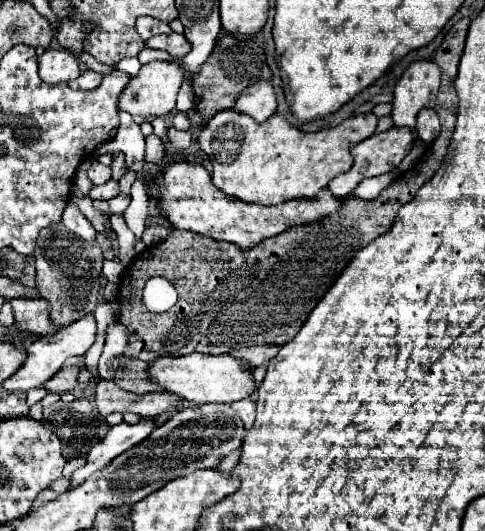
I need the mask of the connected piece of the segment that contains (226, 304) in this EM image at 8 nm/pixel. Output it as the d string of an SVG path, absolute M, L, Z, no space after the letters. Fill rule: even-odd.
M469 17L459 19L447 31L443 43L435 49L433 59L441 67L441 87L435 105L441 119L441 135L433 141L433 145L429 145L427 159L419 161L419 167L411 169L411 177L403 175L399 181L381 191L379 199L375 201L349 195L345 197L341 211L331 213L311 225L293 227L277 237L261 241L247 251L241 251L233 243L213 241L199 233L179 229L171 231L163 243L139 253L121 279L119 321L131 331L125 355L141 357L143 361L151 363L161 355L179 357L193 351L231 353L253 345L283 345L293 339L313 307L319 303L321 295L325 295L333 279L337 279L337 275L345 269L345 263L349 263L349 259L361 247L389 231L397 209L411 201L419 187L431 179L433 171L437 171L437 165L441 165L455 127L459 99L453 81L457 77L457 63L465 47L469 23ZM185 263L209 263L209 283L213 283L213 291L205 291L205 299L185 299L185 295L179 295L179 301L165 313L151 313L143 309L141 293L145 281L155 275L169 275L171 283L185 283L185 279L181 279L181 267L185 267Z

